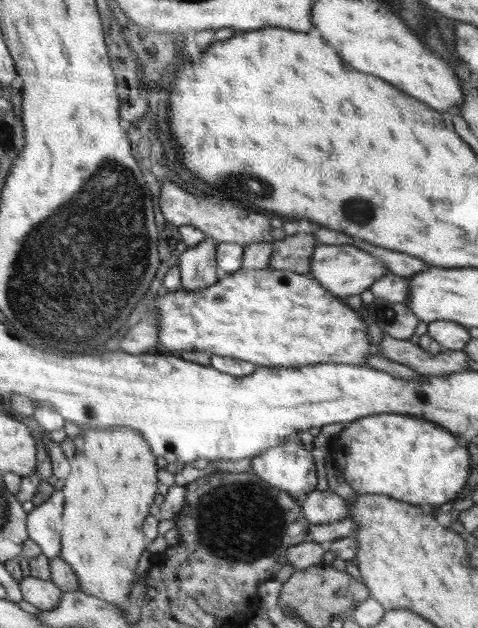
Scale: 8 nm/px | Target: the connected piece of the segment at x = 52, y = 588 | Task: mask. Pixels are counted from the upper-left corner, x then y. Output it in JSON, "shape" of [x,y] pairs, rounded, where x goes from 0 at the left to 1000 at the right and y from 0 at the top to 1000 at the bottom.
{"shape":[[[69,917],[44,920],[38,932],[50,955],[94,973],[117,970],[136,944],[111,925]]]}

